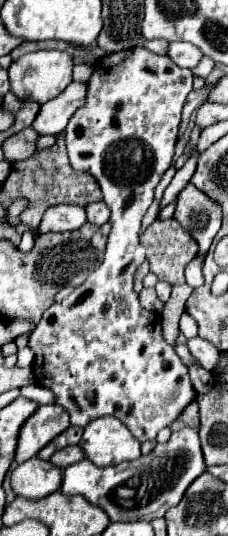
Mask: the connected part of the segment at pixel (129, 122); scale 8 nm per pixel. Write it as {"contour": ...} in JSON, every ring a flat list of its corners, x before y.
{"contour":[[143,45,105,55,95,63,93,75,87,81,85,105,71,117,65,129,65,143,71,167,75,171,87,171,97,179,103,191,103,201,111,209,111,233,105,259,99,271,93,271,81,287,61,303,53,303,43,313,27,343,35,353,35,383,55,395,55,405,61,405,69,413,71,425,85,427,97,417,113,415,131,429,139,443,155,441,157,433,169,427,181,415,185,405,197,397,189,369,177,357,175,347,163,339,161,317,141,307,139,295,133,289,135,271,145,261,145,249,139,243,141,217,153,203,153,191,173,161,181,111,191,89,191,69,173,65,169,57,157,55]]}

